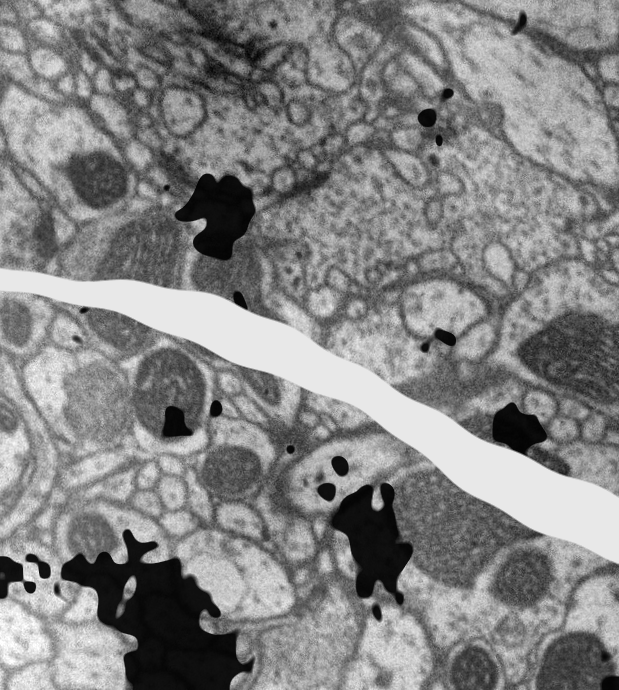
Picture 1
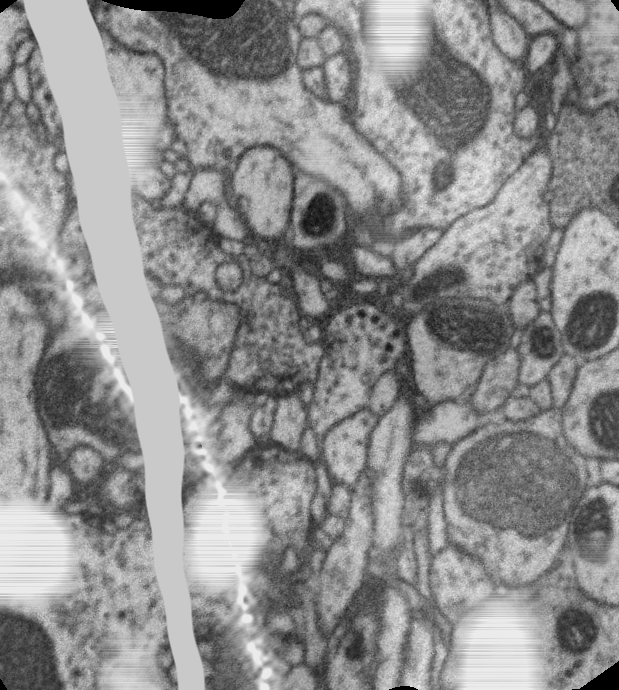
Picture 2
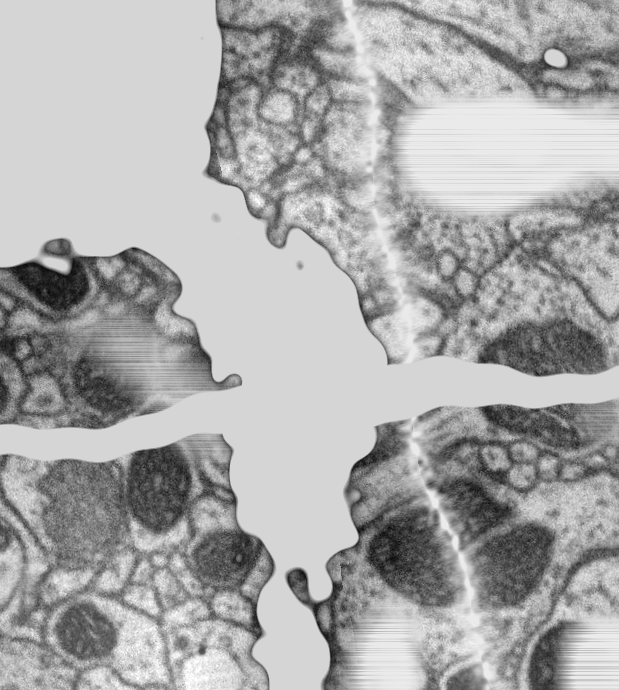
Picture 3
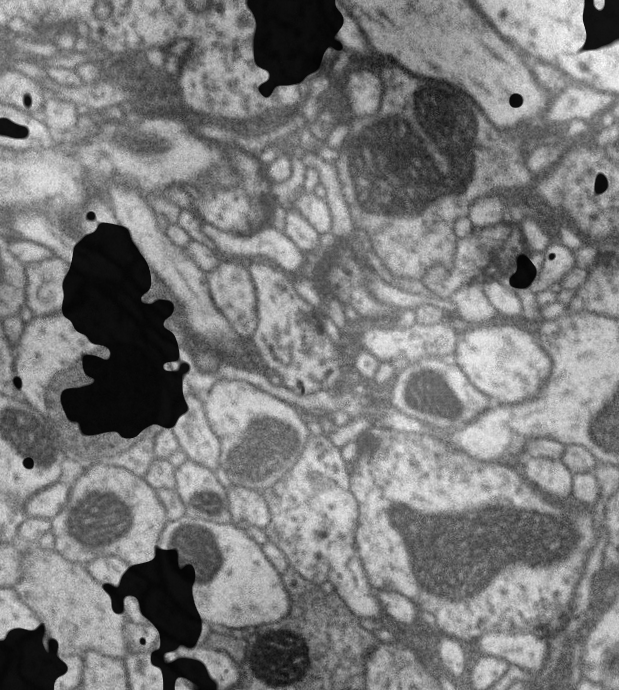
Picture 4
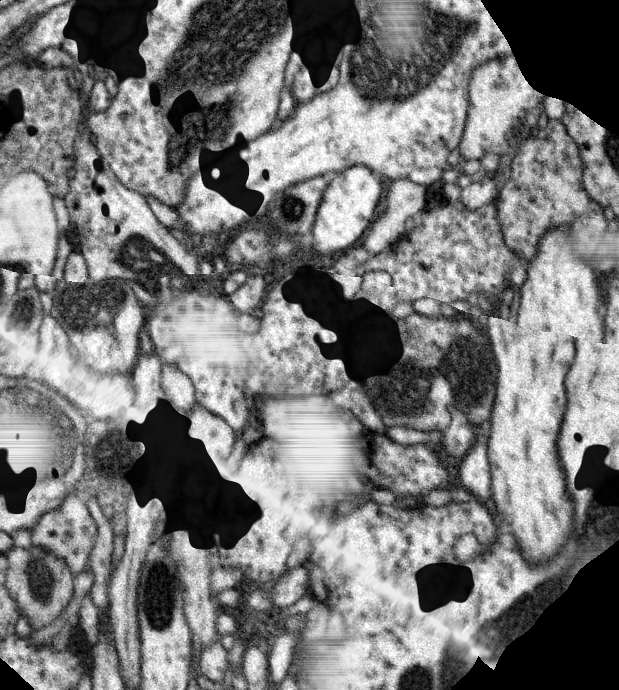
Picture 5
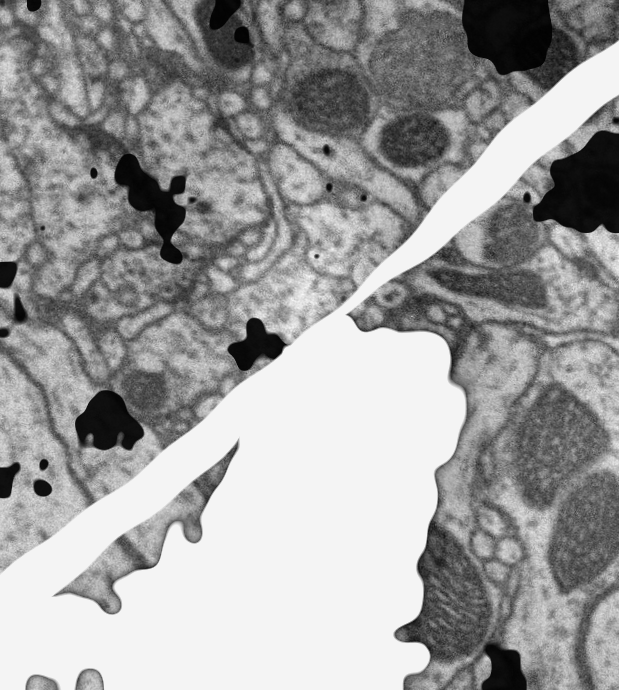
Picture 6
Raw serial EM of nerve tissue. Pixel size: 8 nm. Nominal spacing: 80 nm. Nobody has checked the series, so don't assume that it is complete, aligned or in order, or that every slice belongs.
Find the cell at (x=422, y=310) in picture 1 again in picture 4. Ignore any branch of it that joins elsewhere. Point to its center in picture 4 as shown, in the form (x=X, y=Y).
(x=504, y=363)

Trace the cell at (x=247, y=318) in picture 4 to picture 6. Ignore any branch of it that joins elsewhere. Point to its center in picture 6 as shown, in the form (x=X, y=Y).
(x=300, y=184)

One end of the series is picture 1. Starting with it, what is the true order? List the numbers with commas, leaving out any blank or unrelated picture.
1, 3, 6, 5, 2, 4

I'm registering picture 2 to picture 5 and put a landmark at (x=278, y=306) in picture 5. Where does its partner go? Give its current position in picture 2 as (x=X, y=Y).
(x=288, y=310)

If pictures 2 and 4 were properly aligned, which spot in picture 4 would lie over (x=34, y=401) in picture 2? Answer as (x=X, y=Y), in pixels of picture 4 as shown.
(x=455, y=90)

